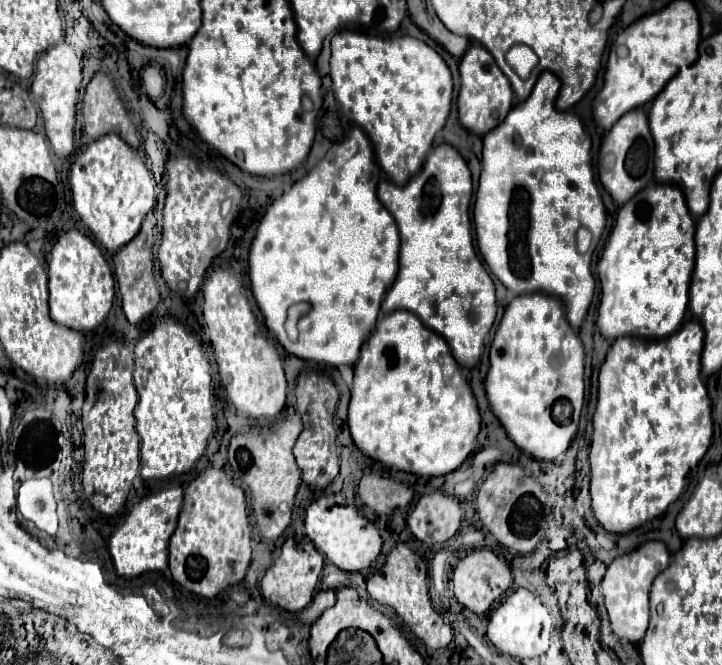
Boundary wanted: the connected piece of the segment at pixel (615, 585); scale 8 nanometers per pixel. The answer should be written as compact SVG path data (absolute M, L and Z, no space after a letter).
M649 541L641 545L639 549L617 557L607 567L607 573L601 583L603 599L605 599L605 607L609 613L611 629L615 637L621 639L623 643L633 643L633 645L641 643L649 625L649 591L651 591L653 579L669 567L669 561L671 561L671 555L665 543Z

